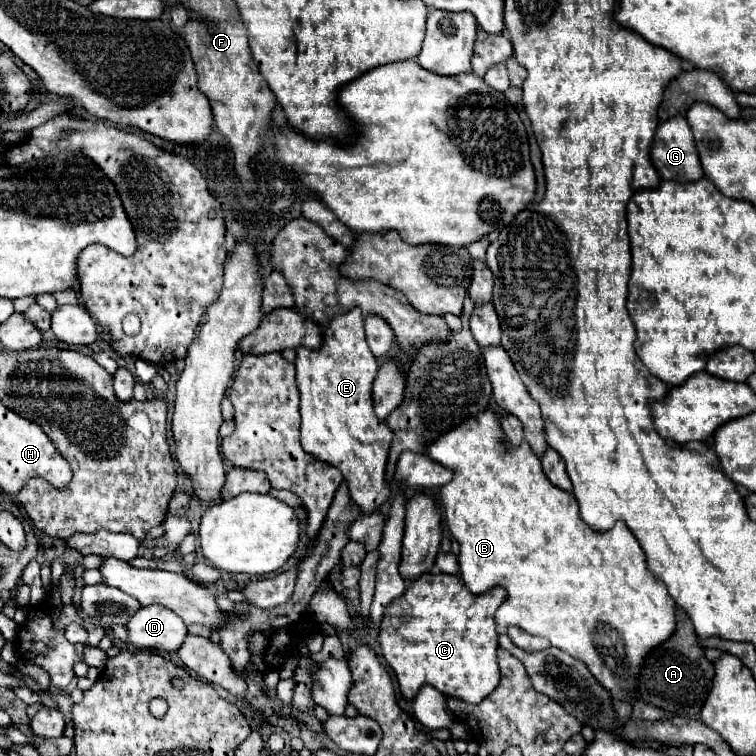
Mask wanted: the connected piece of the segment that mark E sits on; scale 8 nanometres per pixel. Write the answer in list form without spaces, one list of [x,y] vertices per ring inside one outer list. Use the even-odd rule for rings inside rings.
[[[358,307],[334,315],[330,319],[328,327],[324,329],[324,343],[320,349],[298,349],[296,381],[300,389],[302,447],[306,453],[314,455],[316,459],[340,469],[342,477],[348,483],[352,503],[360,507],[360,511],[366,515],[380,509],[390,497],[390,483],[386,481],[384,473],[386,473],[390,441],[394,435],[392,431],[388,431],[388,425],[376,417],[372,407],[372,381],[376,373],[378,373],[378,359],[372,355],[372,351],[366,345],[364,317]]]

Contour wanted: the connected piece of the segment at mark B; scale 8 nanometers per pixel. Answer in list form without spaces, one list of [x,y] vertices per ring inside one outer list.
[[[486,409],[482,413],[476,415],[476,419],[468,419],[466,423],[450,429],[446,435],[440,435],[436,443],[432,443],[428,447],[428,455],[438,461],[440,465],[454,469],[454,479],[444,485],[440,489],[440,499],[446,511],[446,523],[450,533],[454,535],[454,539],[460,543],[460,573],[462,579],[466,583],[466,587],[472,593],[486,593],[488,589],[504,587],[508,591],[508,597],[496,611],[496,625],[498,631],[506,631],[510,625],[530,633],[530,635],[538,635],[538,637],[546,637],[550,639],[550,643],[566,653],[570,653],[574,659],[586,663],[588,671],[594,675],[594,679],[612,695],[612,699],[616,701],[626,701],[626,703],[634,703],[636,701],[636,681],[640,675],[640,667],[644,667],[644,659],[650,655],[650,651],[654,647],[658,647],[660,643],[664,643],[664,639],[672,637],[672,631],[676,631],[676,603],[674,599],[668,595],[664,583],[654,577],[648,567],[646,567],[646,555],[642,551],[642,547],[638,547],[638,541],[630,535],[630,529],[618,521],[610,531],[606,533],[596,533],[592,531],[582,519],[580,519],[580,511],[578,511],[578,501],[572,493],[566,493],[558,487],[554,487],[540,465],[540,459],[530,451],[530,447],[526,443],[522,443],[520,447],[512,447],[504,435],[504,431],[500,429],[500,421],[498,417]]]

